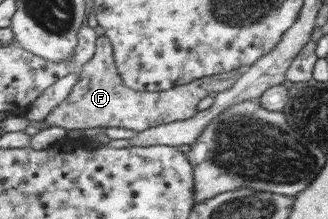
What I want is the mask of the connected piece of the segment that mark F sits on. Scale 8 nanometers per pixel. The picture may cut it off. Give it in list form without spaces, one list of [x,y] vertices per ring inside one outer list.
[[[104,34],[99,36],[97,52],[80,70],[77,83],[71,93],[46,118],[50,127],[68,131],[91,128],[122,128],[136,132],[146,131],[161,125],[186,121],[199,114],[200,99],[222,90],[222,82],[206,76],[172,90],[139,92],[124,85],[116,67],[114,46]]]

